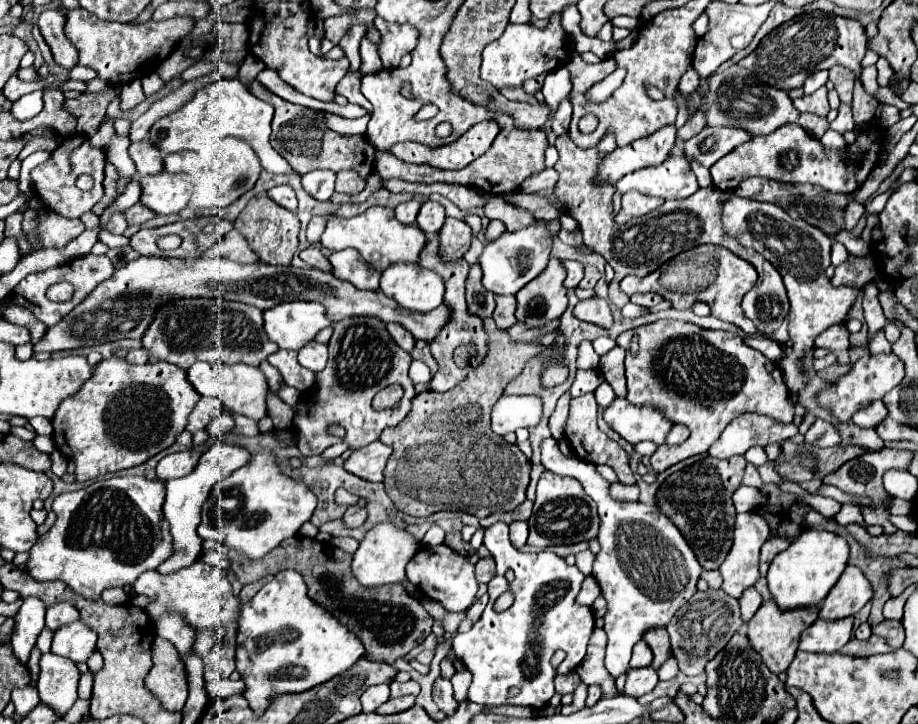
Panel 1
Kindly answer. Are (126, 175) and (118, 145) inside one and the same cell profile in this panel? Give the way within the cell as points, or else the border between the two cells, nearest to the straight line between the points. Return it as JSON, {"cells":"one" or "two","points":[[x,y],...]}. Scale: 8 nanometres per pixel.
{"cells":"one","points":[[121,160]]}

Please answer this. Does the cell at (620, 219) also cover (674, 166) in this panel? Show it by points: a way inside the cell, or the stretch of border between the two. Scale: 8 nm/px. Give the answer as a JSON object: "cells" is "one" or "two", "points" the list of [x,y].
{"cells":"two","points":[[622,194],[625,194],[629,191],[634,191],[642,193],[646,196],[662,197],[664,200]]}

